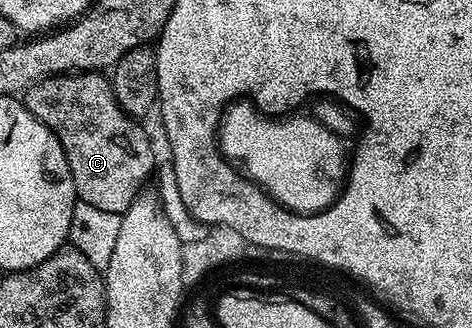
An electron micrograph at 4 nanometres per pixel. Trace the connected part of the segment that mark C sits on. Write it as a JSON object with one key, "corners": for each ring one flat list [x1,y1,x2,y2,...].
{"corners":[[101,69,58,72,29,82,21,95,33,114,37,114,41,122,51,127,53,134,57,134,57,142,61,142,61,150,65,150,65,158,69,162,69,174,73,178,76,197,111,214,122,216,131,211,136,203,135,195,138,194,139,187,146,180,156,179,157,159,155,160,155,148,151,145,151,136,143,125,144,117,126,113,119,106,110,75]]}

